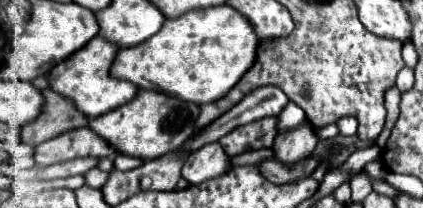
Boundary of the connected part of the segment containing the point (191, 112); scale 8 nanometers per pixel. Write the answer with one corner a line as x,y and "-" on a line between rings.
140,89
130,103
106,115
100,115
98,119
92,119
90,129
94,129
100,137
104,137
120,155
156,159
186,143
186,139
194,133
194,123
198,115
200,107
196,103
188,103
160,91

